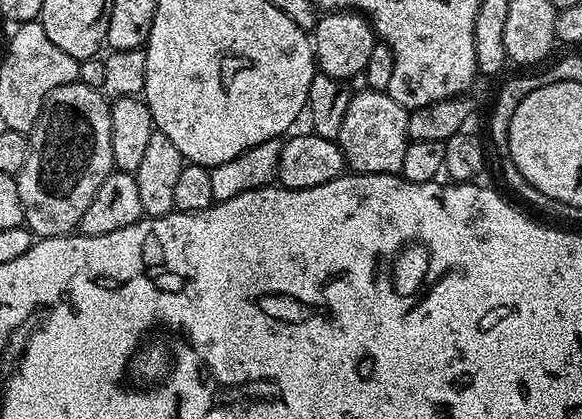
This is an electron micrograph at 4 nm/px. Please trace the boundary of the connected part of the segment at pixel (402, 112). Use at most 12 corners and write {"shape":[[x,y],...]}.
{"shape":[[352,94],[334,139],[353,174],[399,175],[409,110]]}

